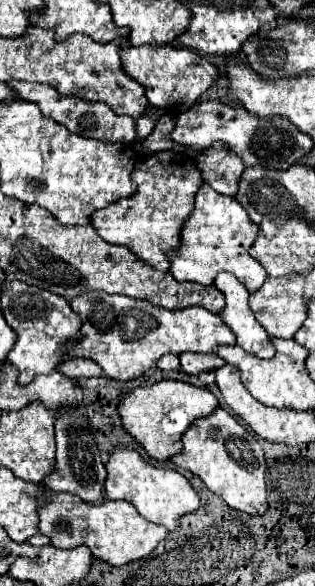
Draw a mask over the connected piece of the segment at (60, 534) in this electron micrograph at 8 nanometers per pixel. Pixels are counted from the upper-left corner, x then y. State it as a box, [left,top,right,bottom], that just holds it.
[39,492,169,566]

